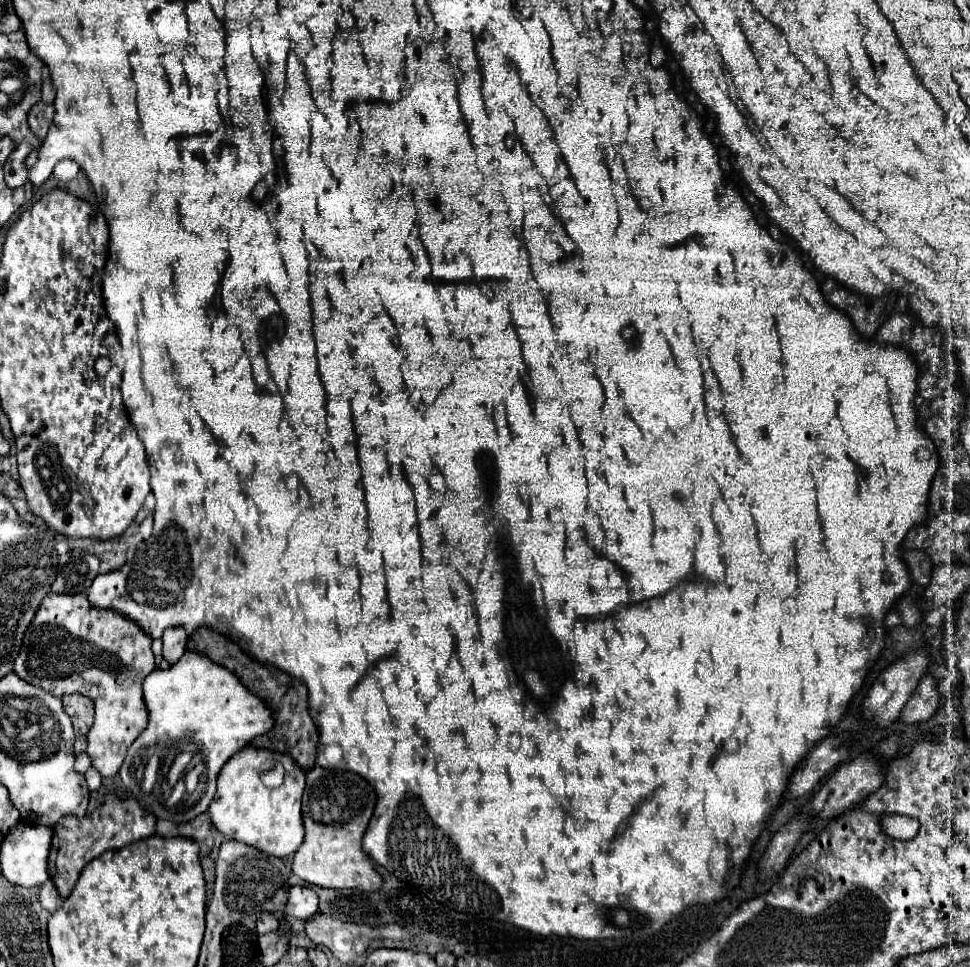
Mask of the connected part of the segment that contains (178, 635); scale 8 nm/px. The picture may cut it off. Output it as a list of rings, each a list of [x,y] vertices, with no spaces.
[[[169,627],[163,633],[163,657],[169,663],[175,663],[183,653],[187,645],[187,633],[183,627]]]

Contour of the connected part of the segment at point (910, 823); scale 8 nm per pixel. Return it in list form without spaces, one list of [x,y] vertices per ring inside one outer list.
[[[883,815],[879,819],[879,825],[883,829],[885,835],[893,837],[893,839],[913,839],[919,831],[919,821],[911,819],[911,817],[901,817],[901,819],[893,819],[893,815]]]

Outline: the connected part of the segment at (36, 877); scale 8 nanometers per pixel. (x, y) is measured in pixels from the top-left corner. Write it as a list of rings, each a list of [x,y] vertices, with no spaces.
[[[19,823],[17,827],[13,827],[13,831],[9,831],[9,835],[1,845],[1,869],[9,883],[35,887],[35,885],[43,885],[49,879],[47,857],[51,849],[51,833],[53,833],[51,827],[33,827],[25,823]]]

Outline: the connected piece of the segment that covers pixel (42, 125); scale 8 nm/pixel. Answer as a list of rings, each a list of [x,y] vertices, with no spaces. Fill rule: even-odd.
[[[41,101],[41,103],[33,105],[31,111],[29,111],[29,127],[31,127],[31,131],[35,135],[43,137],[43,133],[47,131],[47,127],[49,127],[49,123],[53,119],[53,113],[55,113],[55,109],[53,109],[51,103]]]

